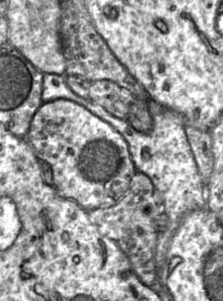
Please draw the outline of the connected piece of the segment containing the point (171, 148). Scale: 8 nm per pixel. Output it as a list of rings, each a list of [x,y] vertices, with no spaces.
[[[44,74],[42,101],[51,102],[57,99],[66,99],[75,102],[91,113],[110,124],[126,140],[136,171],[147,175],[155,190],[163,197],[163,211],[168,217],[168,227],[158,233],[155,262],[157,277],[162,283],[162,267],[165,262],[169,243],[183,218],[195,210],[207,208],[207,181],[200,176],[193,158],[186,133],[184,118],[176,111],[166,107],[156,100],[148,100],[148,108],[153,119],[150,132],[136,131],[126,119],[117,118],[108,113],[103,107],[89,99],[76,95],[67,85],[65,75]]]

